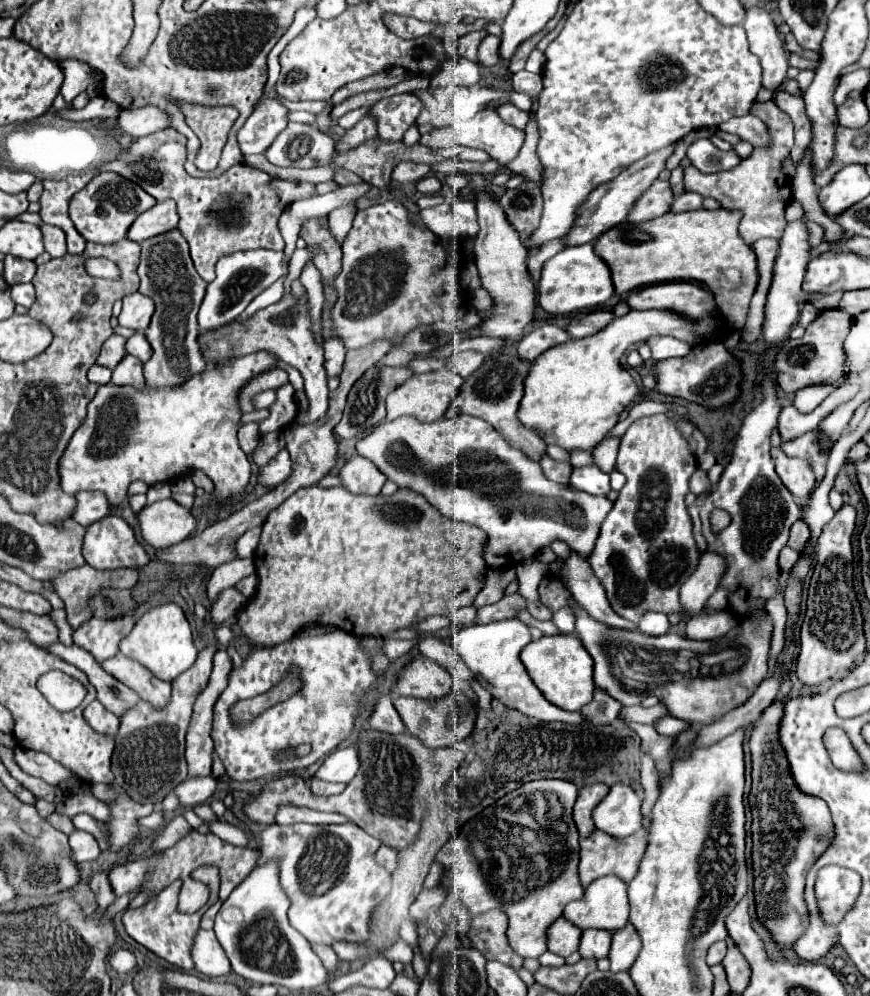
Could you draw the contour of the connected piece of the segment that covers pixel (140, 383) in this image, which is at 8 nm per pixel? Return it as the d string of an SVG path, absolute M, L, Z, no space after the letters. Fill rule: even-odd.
M125 356L125 360L121 360L121 364L113 370L113 378L111 382L115 386L133 386L137 390L145 388L145 378L143 378L143 364L133 358L133 356Z

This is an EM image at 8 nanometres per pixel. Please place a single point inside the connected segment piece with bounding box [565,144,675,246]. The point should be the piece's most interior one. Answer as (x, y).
(610, 204)

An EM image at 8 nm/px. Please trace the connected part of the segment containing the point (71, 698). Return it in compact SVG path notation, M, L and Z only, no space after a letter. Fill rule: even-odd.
M47 672L37 680L39 692L47 698L47 702L59 712L73 710L85 698L85 688L63 672Z

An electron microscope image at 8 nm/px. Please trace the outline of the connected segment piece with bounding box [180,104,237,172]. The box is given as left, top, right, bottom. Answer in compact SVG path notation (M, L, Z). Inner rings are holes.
M181 104L180 108L185 112L189 128L201 140L201 148L197 152L195 166L205 172L213 170L219 162L227 134L237 118L235 108L229 108L229 106L205 108L199 104ZM231 114L233 114L233 122L231 122Z

